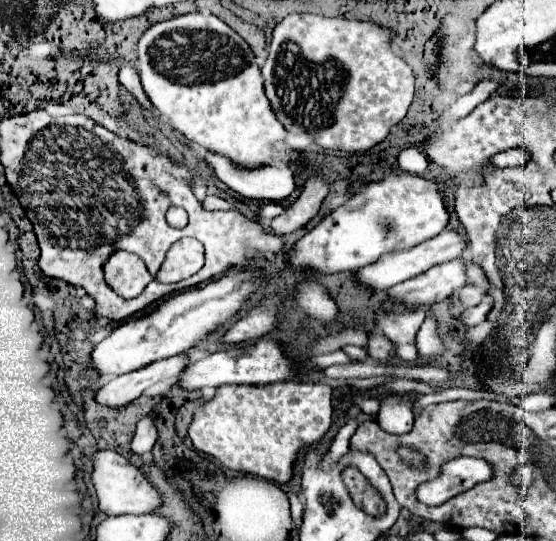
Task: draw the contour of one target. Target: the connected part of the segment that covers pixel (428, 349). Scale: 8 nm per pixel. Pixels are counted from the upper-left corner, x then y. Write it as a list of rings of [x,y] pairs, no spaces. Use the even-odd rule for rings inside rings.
[[[432,314],[426,316],[424,324],[420,326],[420,330],[416,334],[416,348],[418,348],[418,354],[426,360],[436,360],[446,352],[446,344],[440,338],[438,324]]]

